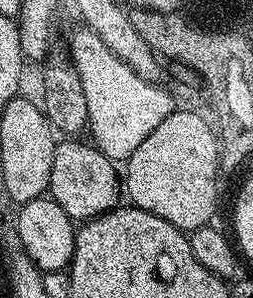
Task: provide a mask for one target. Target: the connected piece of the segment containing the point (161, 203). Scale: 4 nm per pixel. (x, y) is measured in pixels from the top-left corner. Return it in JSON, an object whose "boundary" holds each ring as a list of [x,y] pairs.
{"boundary":[[[175,112],[151,132],[152,137],[128,158],[123,166],[123,190],[128,201],[143,212],[151,212],[175,228],[192,232],[214,221],[213,205],[213,141],[199,121],[199,114]]]}

